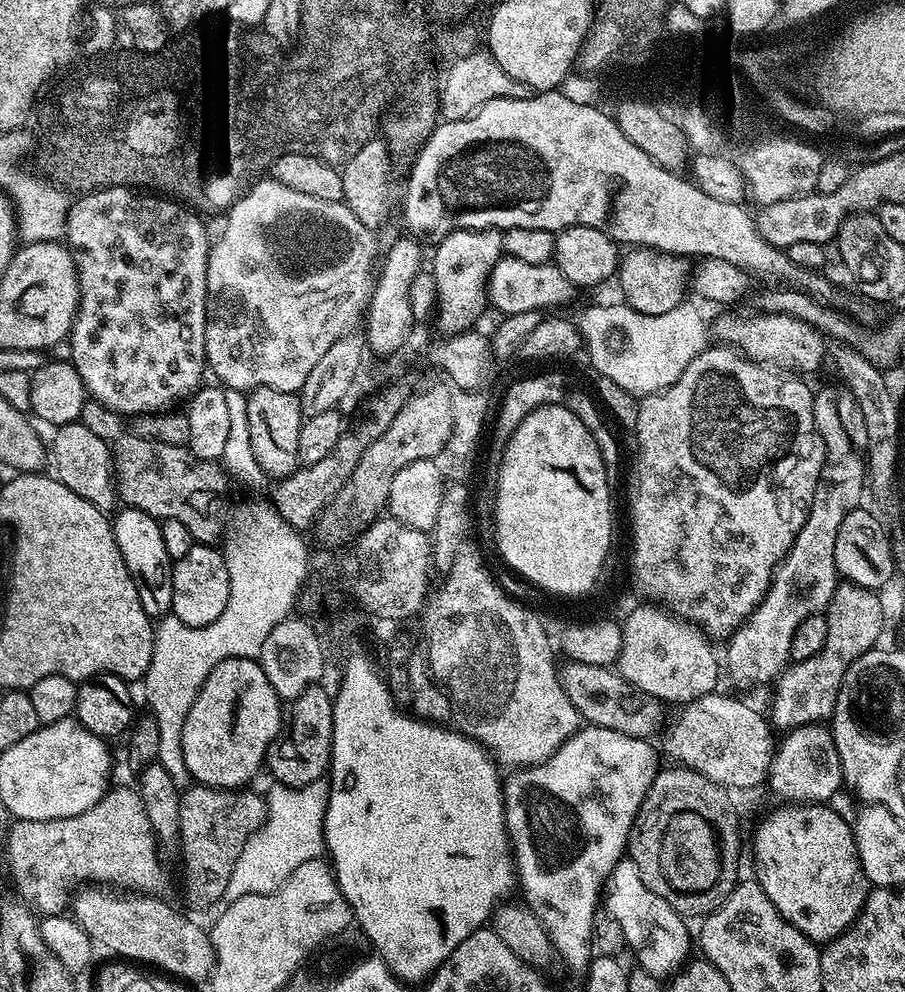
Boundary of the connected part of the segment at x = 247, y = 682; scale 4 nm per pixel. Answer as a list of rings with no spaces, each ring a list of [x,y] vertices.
[[[230,657],[218,662],[201,686],[182,726],[186,769],[205,788],[243,789],[265,767],[268,748],[280,734],[282,699],[255,659]]]

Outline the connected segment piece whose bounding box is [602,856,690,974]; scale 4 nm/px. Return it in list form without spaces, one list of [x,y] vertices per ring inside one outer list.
[[[623,857],[612,868],[604,883],[604,904],[616,922],[623,938],[632,948],[637,965],[648,972],[659,973],[662,968],[679,965],[688,952],[690,936],[683,915],[676,912],[661,895],[642,882],[638,866],[632,859]]]

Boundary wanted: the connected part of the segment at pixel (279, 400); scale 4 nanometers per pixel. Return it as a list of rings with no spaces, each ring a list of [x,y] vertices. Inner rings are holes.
[[[254,388],[247,393],[248,416],[246,429],[248,441],[252,444],[253,457],[260,472],[269,472],[273,478],[290,475],[298,468],[299,430],[305,422],[300,410],[299,395],[273,388]]]

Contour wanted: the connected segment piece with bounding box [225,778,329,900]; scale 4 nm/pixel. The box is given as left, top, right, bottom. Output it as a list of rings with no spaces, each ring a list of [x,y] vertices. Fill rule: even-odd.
[[[321,778],[298,788],[278,783],[273,783],[271,787],[270,792],[266,794],[267,818],[243,846],[242,854],[239,855],[238,862],[231,871],[230,882],[227,883],[225,892],[227,899],[244,897],[246,894],[272,893],[303,862],[319,859],[325,851],[324,818],[329,793],[327,781]]]

